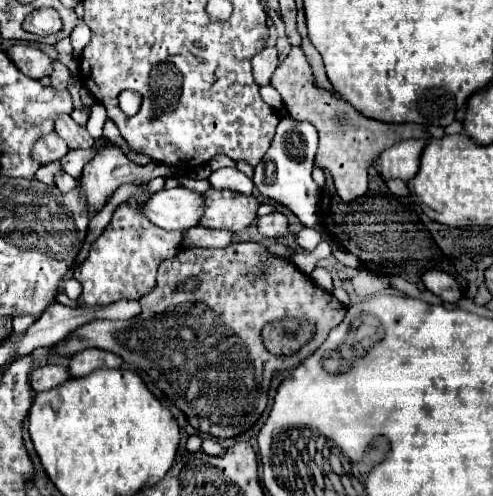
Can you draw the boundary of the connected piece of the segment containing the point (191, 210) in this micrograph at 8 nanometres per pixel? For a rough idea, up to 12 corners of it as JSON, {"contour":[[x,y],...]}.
{"contour":[[160,190],[142,212],[164,230],[194,228],[204,194]]}

